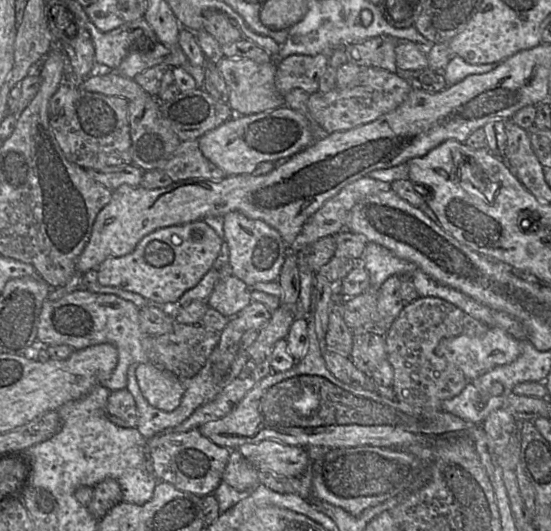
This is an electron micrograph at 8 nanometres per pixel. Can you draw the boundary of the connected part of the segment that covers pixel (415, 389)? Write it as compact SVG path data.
M419 297L406 304L385 334L387 358L393 368L393 390L399 402L415 408L442 409L443 403L459 395L468 383L462 370L435 353L442 339L459 335L478 337L489 325L440 298Z

